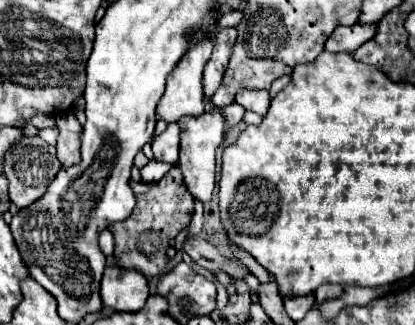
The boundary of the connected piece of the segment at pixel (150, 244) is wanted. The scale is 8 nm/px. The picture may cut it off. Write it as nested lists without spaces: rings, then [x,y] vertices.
[[[172,166],[160,182],[146,184],[130,180],[130,188],[136,196],[136,208],[126,220],[110,224],[110,230],[116,238],[114,258],[120,268],[136,270],[150,280],[164,274],[168,264],[166,250],[170,246],[170,240],[176,238],[184,228],[188,228],[194,212],[194,198],[192,194],[188,194],[188,188],[184,186],[184,176],[178,166]]]

